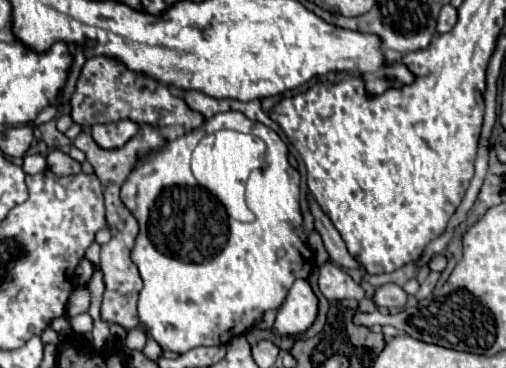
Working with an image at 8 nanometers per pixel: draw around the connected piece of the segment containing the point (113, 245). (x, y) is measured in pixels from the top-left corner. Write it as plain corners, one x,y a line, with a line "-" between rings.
128,215
124,221
124,229
118,231
108,243
102,245
102,255
100,255
100,269
102,269
104,287
106,287
102,295
100,319
106,323
116,323
124,329
138,327
136,303
138,303
138,293
142,289
142,279
140,279
140,273
136,271
136,265
130,259
130,251
134,247
136,235
138,235
138,223
132,215

